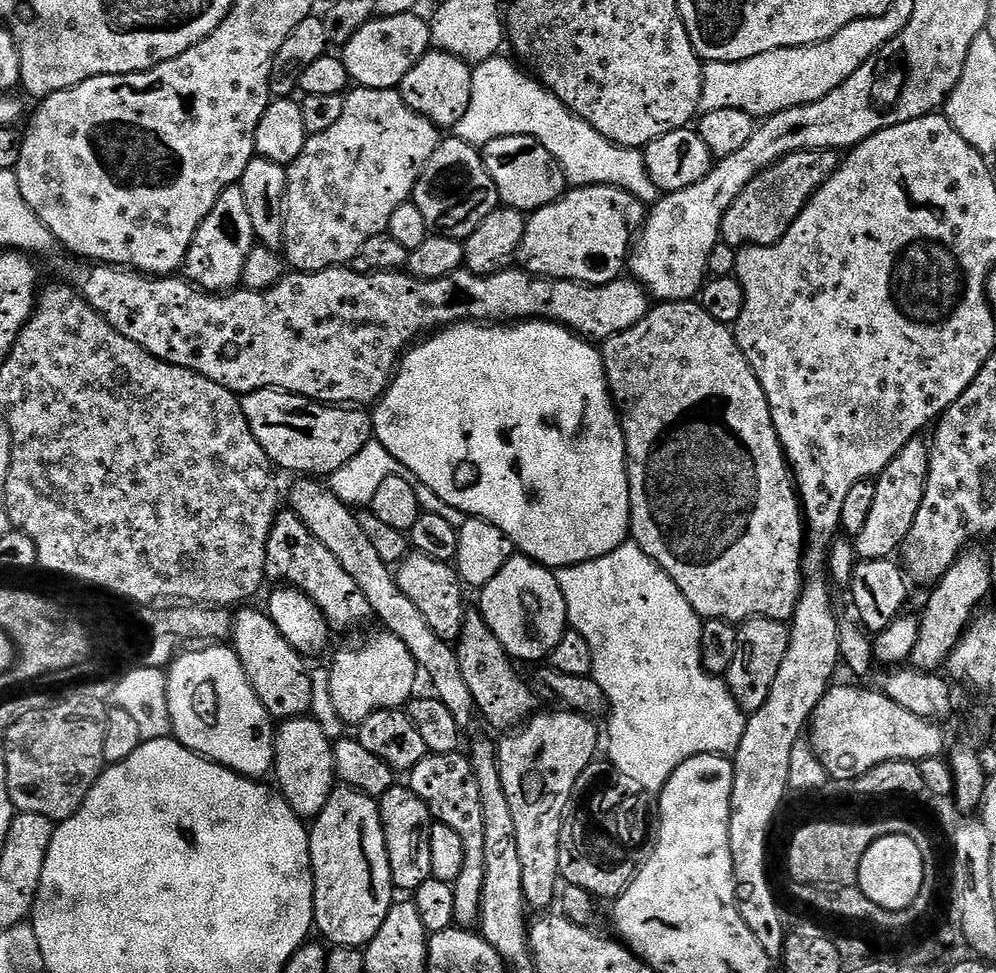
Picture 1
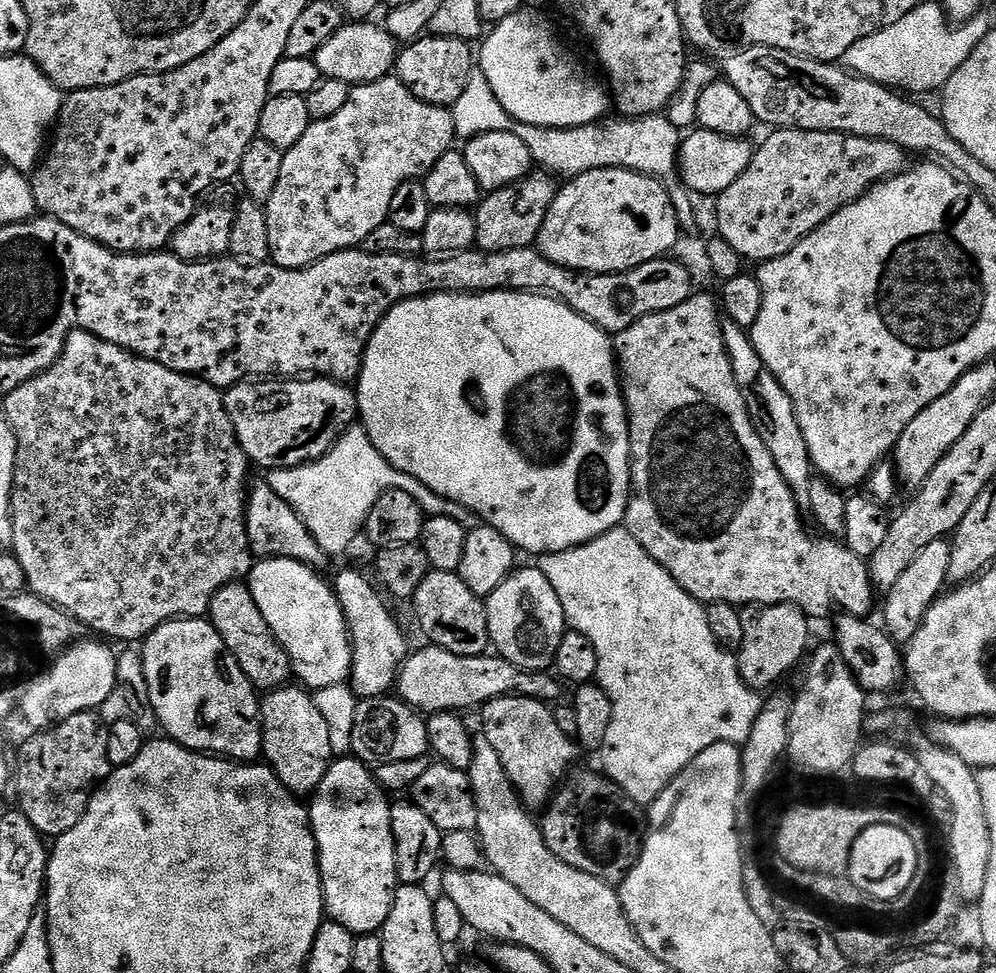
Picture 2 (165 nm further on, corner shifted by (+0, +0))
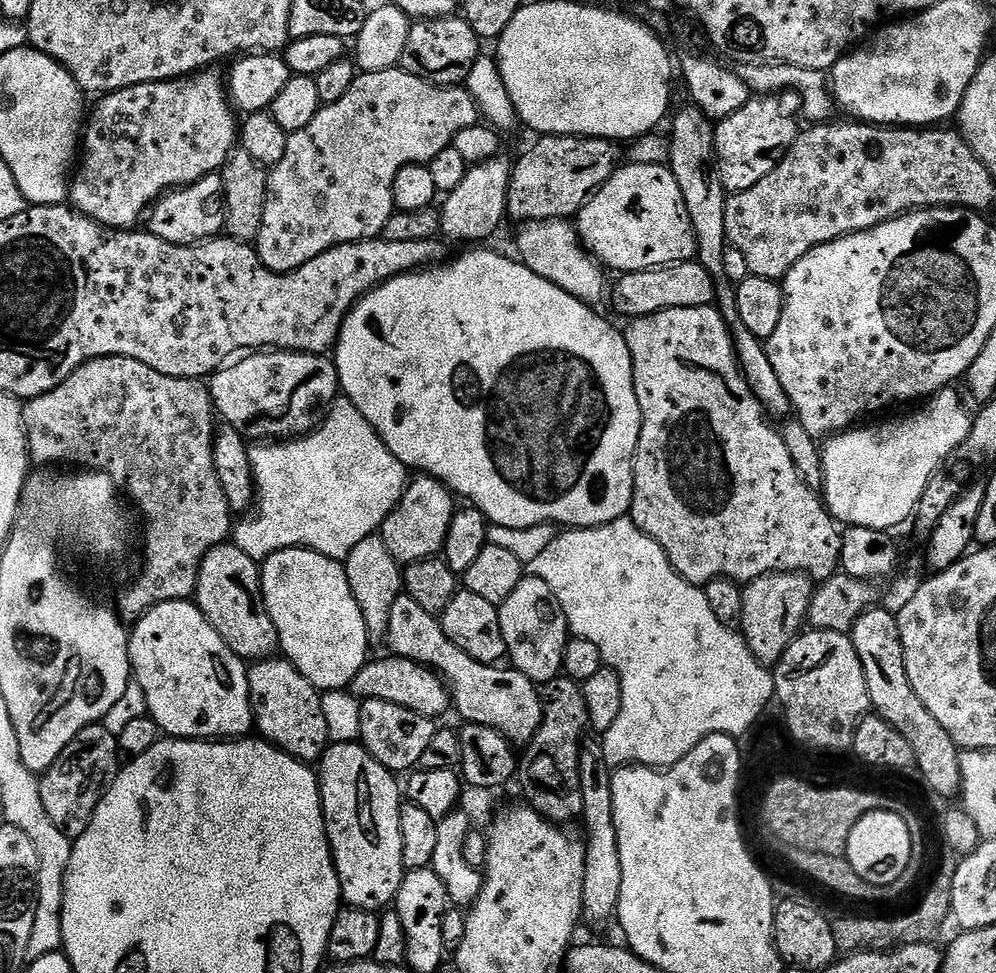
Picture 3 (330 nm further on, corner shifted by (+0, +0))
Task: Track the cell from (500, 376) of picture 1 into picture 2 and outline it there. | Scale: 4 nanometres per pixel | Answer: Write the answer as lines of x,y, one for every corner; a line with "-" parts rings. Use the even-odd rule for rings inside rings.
511,290
502,292
429,292
423,296
416,296
412,300
404,300
398,306
391,308
374,330
374,334
364,351
364,361
360,367
359,377
355,381
354,391
359,423
368,431
370,442
374,442
378,454
382,454
382,458
386,458
386,462
390,462
390,466
402,470
402,474
410,474
410,478
418,478
418,482
422,482
422,486
434,490
434,494
442,494
442,498
446,498
450,502
458,502
462,506
466,506
466,510
474,510
474,514
478,514
483,523
501,532
521,553
533,552
533,557
539,558
549,556
552,552
565,552
606,534
612,528
621,527
624,523
628,499
632,497
632,451
630,450
630,434
628,433
628,407
624,405
624,393
622,381
618,375
618,361
614,344
609,333
604,332
598,326
594,326
594,322
582,318
582,314
578,314
554,296
535,292
513,292

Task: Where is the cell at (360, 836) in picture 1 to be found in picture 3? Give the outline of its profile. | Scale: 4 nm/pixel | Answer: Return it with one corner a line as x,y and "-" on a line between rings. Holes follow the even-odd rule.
359,742
329,743
324,757
318,761
318,779
320,801
324,807
324,825
328,831
328,841
332,847
336,873
340,879
340,894
343,903
367,912
379,913
395,901
406,871
402,862
401,785
399,788
396,785
397,777
389,772
386,766
378,763

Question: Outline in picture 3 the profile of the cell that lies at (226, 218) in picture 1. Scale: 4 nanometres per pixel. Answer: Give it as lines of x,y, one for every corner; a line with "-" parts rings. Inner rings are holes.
204,176
198,182
164,193
146,216
146,228
171,244
203,244
224,232
224,177

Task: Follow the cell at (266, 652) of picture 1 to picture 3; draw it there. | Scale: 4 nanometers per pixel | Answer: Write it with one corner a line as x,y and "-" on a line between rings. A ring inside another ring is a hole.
225,542
214,546
204,556
200,566
194,603
200,613
208,619
210,626
218,630
222,642
230,646
230,650
245,662
273,659
280,652
278,630
270,618
264,605
264,595
260,589
261,565
250,558
250,554
242,554
242,550
234,542

